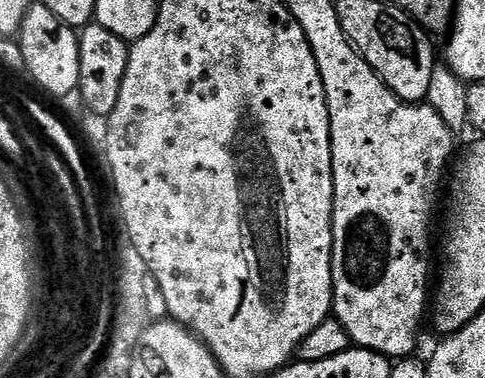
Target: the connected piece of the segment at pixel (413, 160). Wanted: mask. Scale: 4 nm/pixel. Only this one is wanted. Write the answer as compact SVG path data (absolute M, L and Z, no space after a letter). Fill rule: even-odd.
M292 18L289 24L297 30L303 28L306 33L314 53L311 62L318 66L329 111L330 151L327 158L331 160L334 198L328 202L327 222L333 231L331 295L334 320L345 327L358 348L382 353L388 359L410 358L419 341L423 316L429 313L433 273L431 277L431 261L426 253L431 249L431 220L435 217L439 184L443 181L443 172L446 169L448 172L452 160L451 148L456 138L453 133L443 133L446 123L439 125L439 121L435 121L439 113L435 109L429 113L428 105L409 104L405 109L404 101L395 105L399 97L356 52L343 28L339 30L339 41L335 41L335 45L331 45L331 41L323 45L323 41L319 41L319 33L311 33L311 21L302 25ZM351 145L359 149L359 157L355 157L355 161L361 165L355 165L355 173L351 173Z

